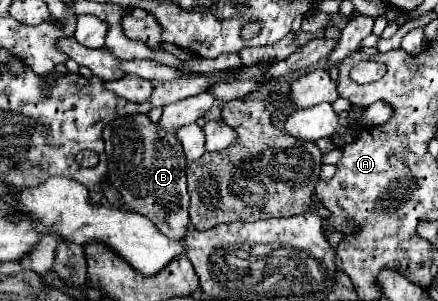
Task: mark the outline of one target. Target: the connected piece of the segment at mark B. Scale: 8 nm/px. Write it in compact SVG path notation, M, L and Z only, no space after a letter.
M145 114L113 120L103 130L109 180L121 192L123 204L147 216L165 236L181 240L189 224L185 188L185 154L175 134L163 132Z

